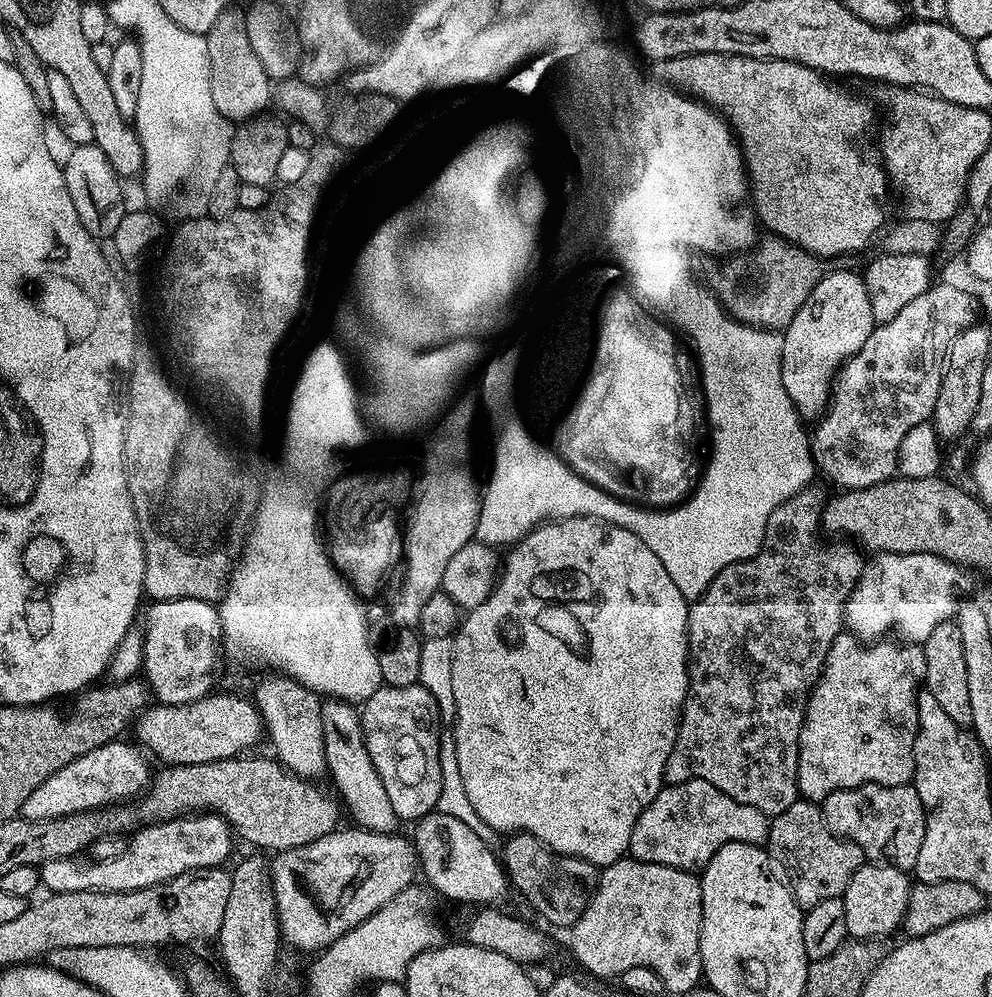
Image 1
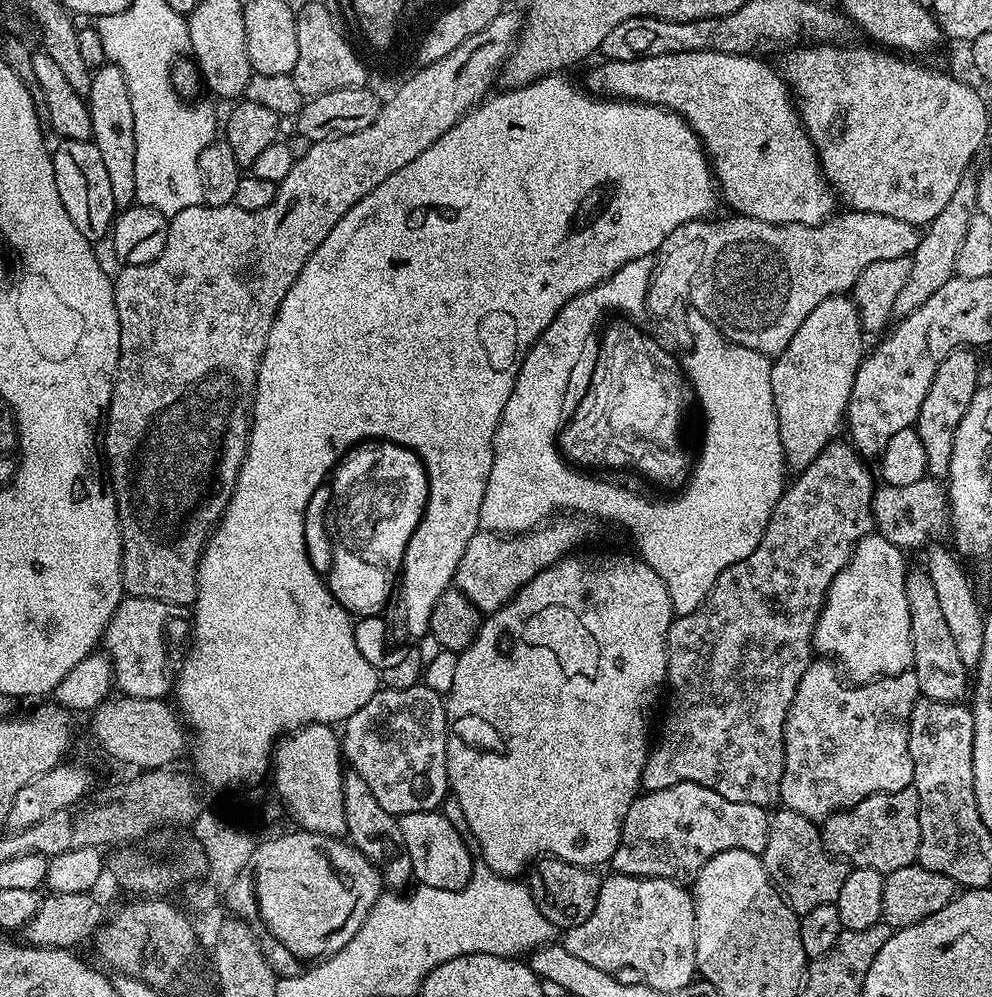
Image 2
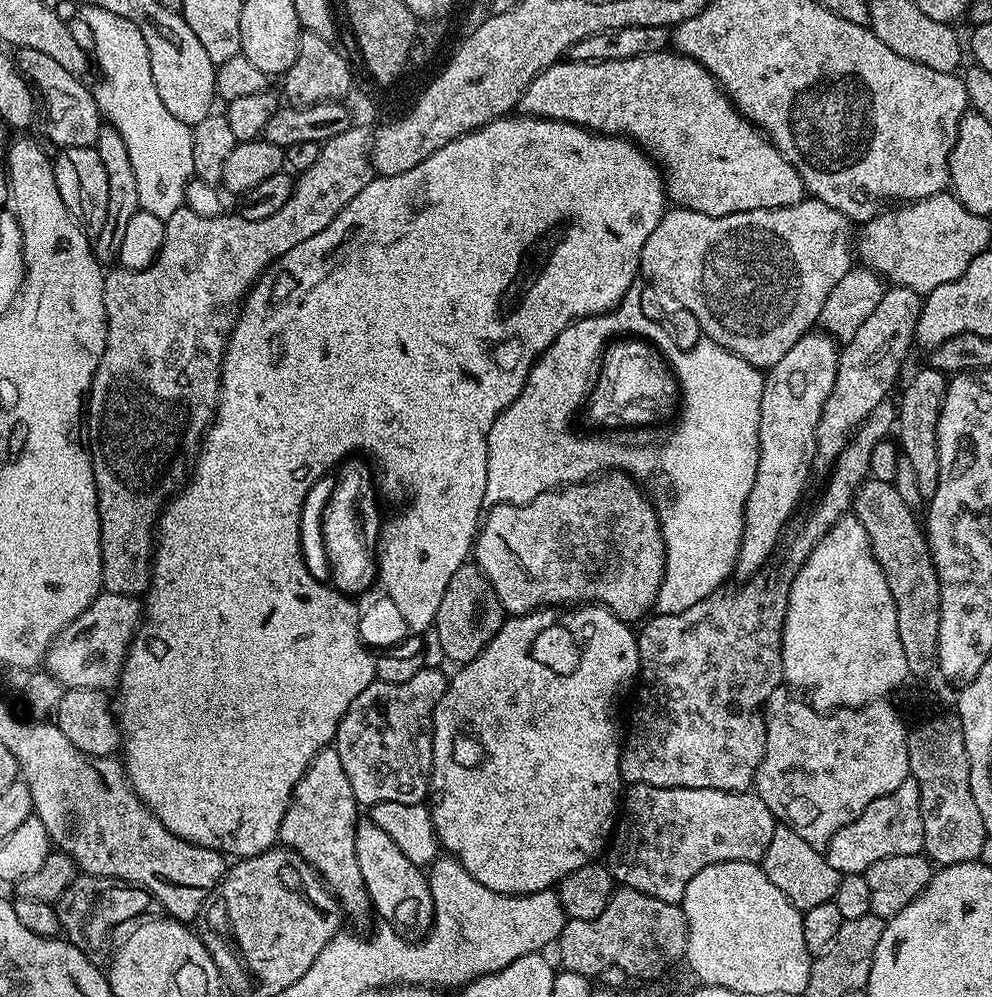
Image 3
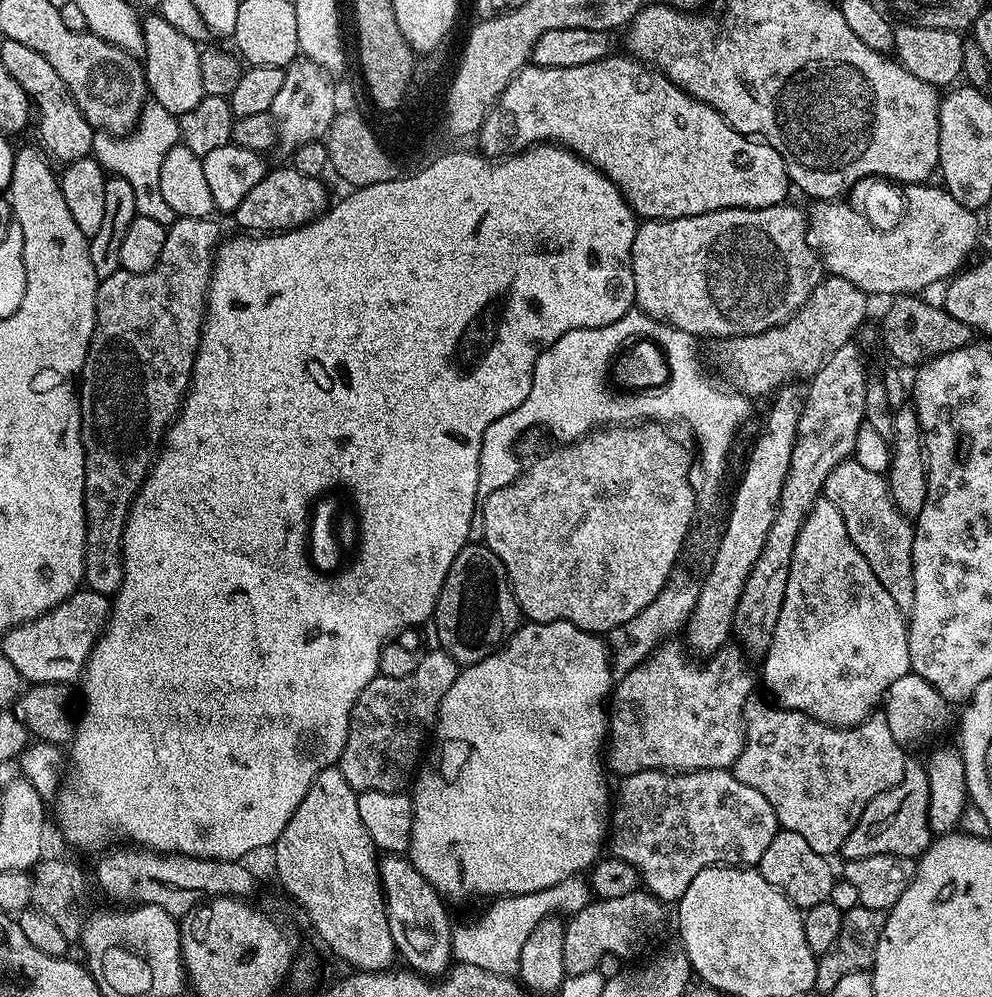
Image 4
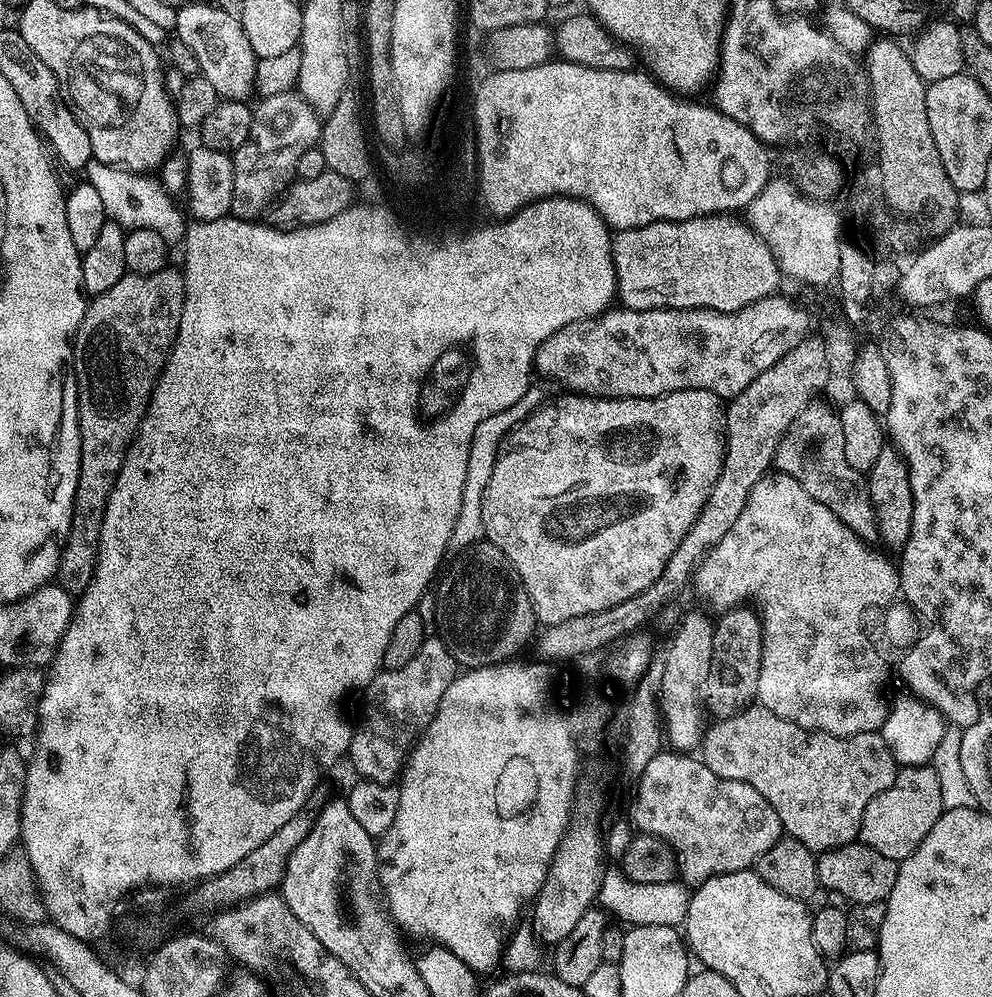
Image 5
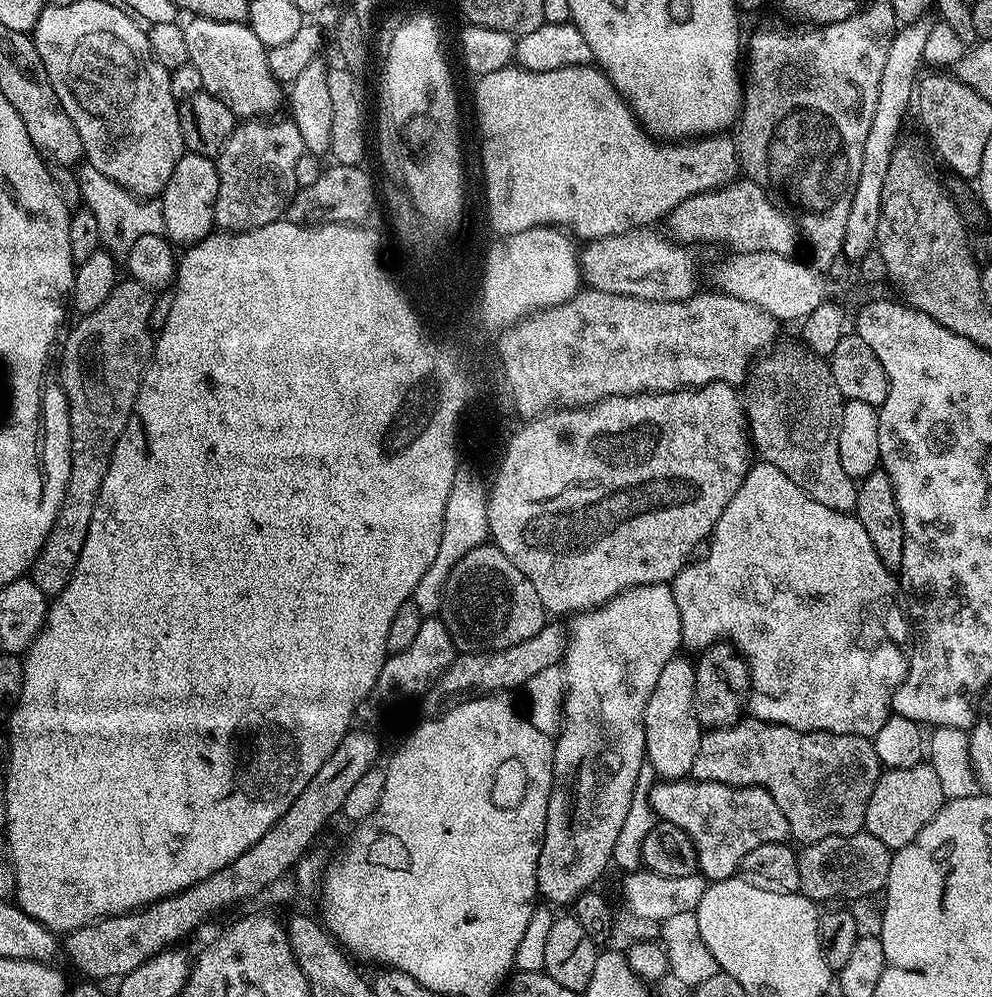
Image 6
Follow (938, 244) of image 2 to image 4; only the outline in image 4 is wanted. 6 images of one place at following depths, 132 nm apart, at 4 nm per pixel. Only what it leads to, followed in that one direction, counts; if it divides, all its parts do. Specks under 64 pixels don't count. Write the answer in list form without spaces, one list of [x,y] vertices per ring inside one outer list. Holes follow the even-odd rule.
[[[853,342],[842,346],[826,366],[822,366],[810,377],[812,384],[806,388],[804,409],[798,420],[794,450],[790,454],[790,470],[786,482],[782,482],[782,498],[762,545],[762,554],[754,562],[754,570],[742,586],[742,598],[734,610],[732,631],[739,647],[749,657],[763,657],[768,651],[774,626],[778,626],[778,614],[782,614],[782,602],[786,598],[786,582],[790,578],[790,562],[794,558],[794,542],[810,514],[810,510],[821,499],[826,478],[842,461],[849,459],[854,450],[854,438],[864,419],[866,390],[870,375],[864,369],[864,360],[860,357],[859,343]]]

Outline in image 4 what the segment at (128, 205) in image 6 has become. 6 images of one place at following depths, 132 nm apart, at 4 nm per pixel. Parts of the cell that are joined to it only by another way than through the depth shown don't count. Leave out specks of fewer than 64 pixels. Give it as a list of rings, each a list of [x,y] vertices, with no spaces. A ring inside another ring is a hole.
[[[154,102],[145,103],[144,113],[140,116],[140,120],[136,123],[135,128],[127,134],[113,135],[111,132],[97,131],[92,137],[91,155],[101,164],[105,173],[113,176],[121,176],[126,178],[126,182],[130,182],[130,186],[134,189],[134,202],[136,203],[137,213],[146,218],[154,218],[154,222],[162,225],[173,224],[177,220],[177,216],[170,208],[169,203],[162,198],[161,179],[159,174],[162,172],[162,162],[165,161],[172,147],[180,140],[180,122],[177,117],[172,116],[162,106],[158,106]]]

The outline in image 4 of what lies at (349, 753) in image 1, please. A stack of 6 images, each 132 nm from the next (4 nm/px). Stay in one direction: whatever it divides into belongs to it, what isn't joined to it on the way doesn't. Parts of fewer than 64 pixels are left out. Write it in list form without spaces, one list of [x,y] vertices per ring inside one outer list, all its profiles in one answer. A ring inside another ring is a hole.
[[[388,854],[379,861],[380,887],[384,889],[384,909],[390,922],[390,938],[394,938],[399,959],[405,960],[411,971],[419,972],[425,978],[440,978],[449,971],[453,963],[452,955],[452,930],[453,925],[448,924],[448,916],[444,913],[445,901],[439,892],[433,888],[422,874],[412,864],[411,860],[400,854]]]

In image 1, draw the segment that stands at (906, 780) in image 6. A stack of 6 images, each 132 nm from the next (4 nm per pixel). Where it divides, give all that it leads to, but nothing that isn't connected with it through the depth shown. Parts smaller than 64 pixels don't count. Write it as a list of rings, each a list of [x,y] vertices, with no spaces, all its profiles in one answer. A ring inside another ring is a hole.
[[[863,784],[857,788],[839,788],[822,802],[824,821],[828,829],[845,840],[853,840],[864,851],[869,861],[892,864],[895,868],[915,869],[918,862],[918,850],[922,850],[922,838],[926,838],[926,822],[922,798],[912,784],[902,786],[882,786],[881,784]]]

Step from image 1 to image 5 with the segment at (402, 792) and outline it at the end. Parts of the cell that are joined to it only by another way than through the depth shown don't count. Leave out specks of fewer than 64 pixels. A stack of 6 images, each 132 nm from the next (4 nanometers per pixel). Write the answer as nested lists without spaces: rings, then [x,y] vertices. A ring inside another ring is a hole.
[[[438,638],[425,639],[422,650],[418,650],[413,660],[406,662],[406,666],[398,671],[381,670],[376,673],[368,687],[363,689],[360,721],[355,721],[352,741],[346,753],[347,759],[352,759],[352,768],[359,779],[392,784],[403,773],[412,749],[430,726],[442,702],[442,694],[446,694],[446,686],[450,686],[457,675],[456,659]]]

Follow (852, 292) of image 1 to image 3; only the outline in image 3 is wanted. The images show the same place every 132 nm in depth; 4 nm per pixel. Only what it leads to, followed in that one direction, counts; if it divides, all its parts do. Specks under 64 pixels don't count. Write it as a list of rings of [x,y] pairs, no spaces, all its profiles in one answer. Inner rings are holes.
[[[813,330],[798,338],[784,357],[767,369],[758,426],[758,474],[754,476],[754,490],[750,490],[750,498],[746,498],[742,542],[734,569],[737,577],[755,576],[765,567],[792,511],[804,496],[808,474],[814,470],[812,460],[816,456],[818,418],[822,418],[822,408],[834,388],[839,361],[837,341],[823,330]]]

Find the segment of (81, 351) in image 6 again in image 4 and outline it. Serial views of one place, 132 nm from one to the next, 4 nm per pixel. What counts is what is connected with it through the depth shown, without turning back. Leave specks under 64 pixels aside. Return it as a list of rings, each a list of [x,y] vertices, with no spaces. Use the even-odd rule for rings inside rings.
[[[179,217],[173,224],[167,225],[166,246],[162,246],[162,258],[149,272],[137,276],[123,270],[112,276],[105,276],[99,281],[96,290],[96,329],[90,342],[88,357],[84,363],[83,373],[78,381],[78,395],[80,397],[80,441],[84,447],[84,517],[86,518],[86,550],[84,551],[84,584],[87,591],[97,592],[109,598],[115,597],[116,591],[122,586],[124,577],[124,555],[122,554],[122,538],[124,527],[128,521],[128,511],[137,492],[144,484],[149,470],[154,463],[154,454],[159,453],[164,434],[180,411],[184,397],[188,395],[188,385],[192,382],[192,371],[196,355],[200,349],[200,335],[204,329],[204,313],[206,311],[206,297],[208,295],[208,281],[212,279],[212,262],[214,249],[221,243],[220,228],[212,218],[198,219]]]

